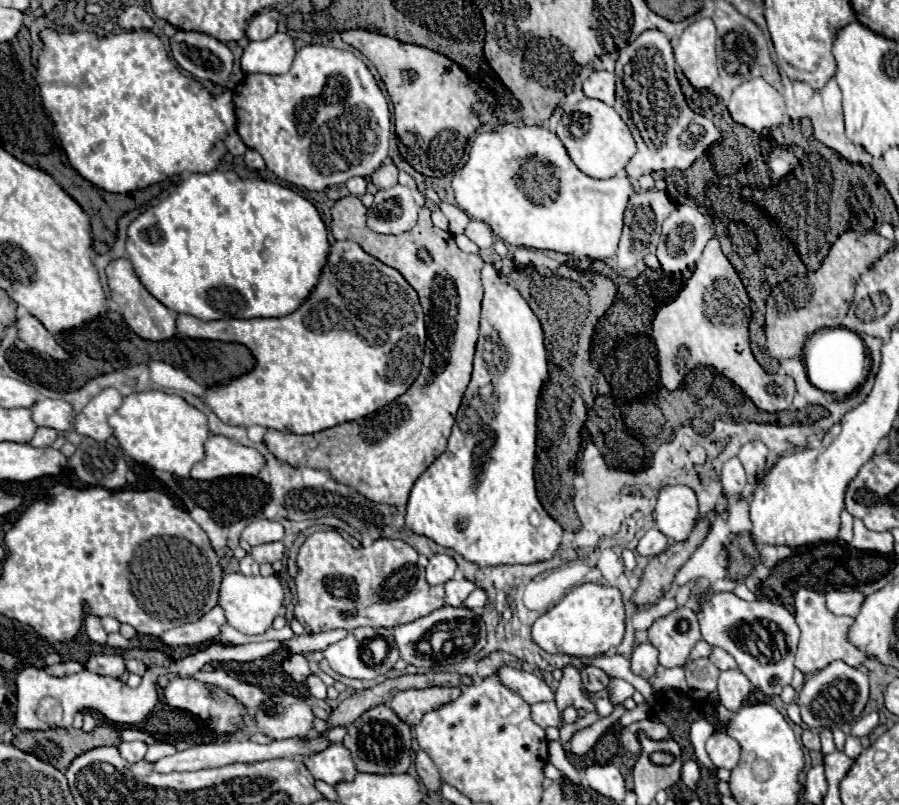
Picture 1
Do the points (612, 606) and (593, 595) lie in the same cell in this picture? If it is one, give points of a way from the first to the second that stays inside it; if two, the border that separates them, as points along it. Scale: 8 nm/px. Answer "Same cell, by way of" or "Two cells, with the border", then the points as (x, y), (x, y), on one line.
Same cell, by way of (605, 619)

